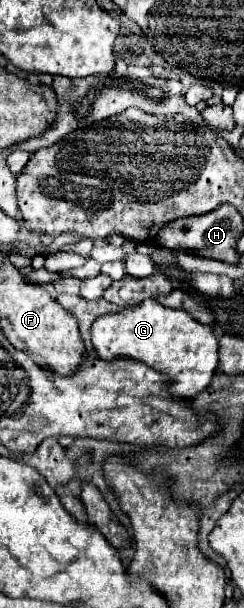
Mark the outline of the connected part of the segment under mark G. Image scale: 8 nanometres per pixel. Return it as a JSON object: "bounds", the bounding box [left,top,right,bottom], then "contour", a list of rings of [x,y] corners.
{"bounds":[91,299,217,399],"contour":[[[145,299],[135,307],[101,315],[91,325],[91,341],[101,359],[126,357],[149,365],[169,377],[167,391],[173,397],[191,399],[203,391],[217,369],[217,337],[209,325],[197,323],[187,311],[167,309],[155,299]]]}

